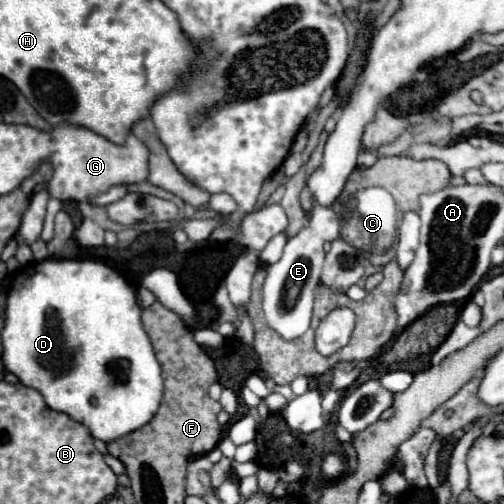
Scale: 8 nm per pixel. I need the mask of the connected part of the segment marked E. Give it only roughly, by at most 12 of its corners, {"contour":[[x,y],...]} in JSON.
{"contour":[[334,210],[310,224],[266,268],[266,322],[292,340],[310,328],[324,242],[340,236]]}

